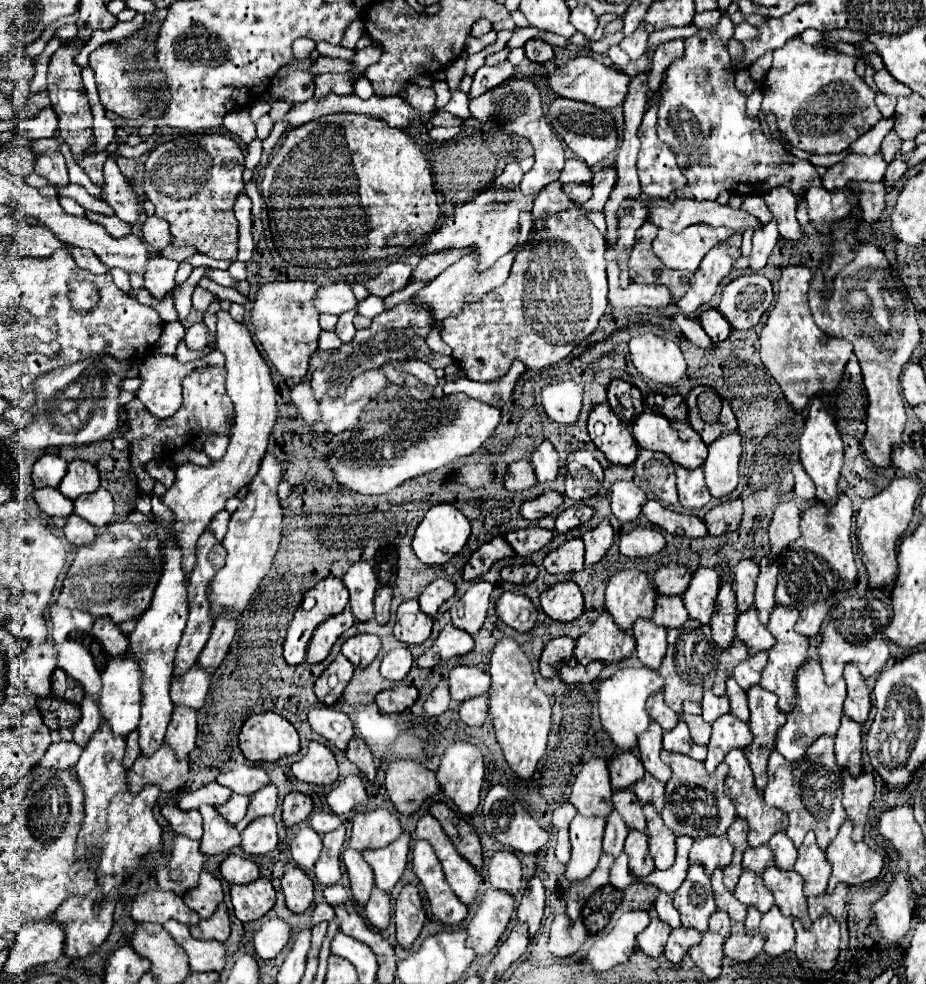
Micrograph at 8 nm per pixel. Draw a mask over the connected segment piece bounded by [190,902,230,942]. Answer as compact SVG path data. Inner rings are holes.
M222 902L210 918L200 920L196 926L190 926L190 932L198 940L218 940L218 942L224 942L230 936L230 920L228 920L226 904Z

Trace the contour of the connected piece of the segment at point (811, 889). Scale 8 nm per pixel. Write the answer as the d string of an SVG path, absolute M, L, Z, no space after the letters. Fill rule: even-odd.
M808 832L802 842L802 848L798 848L798 860L794 870L804 878L806 898L820 896L822 892L826 892L832 868L830 864L826 864L826 852L818 848L814 832Z

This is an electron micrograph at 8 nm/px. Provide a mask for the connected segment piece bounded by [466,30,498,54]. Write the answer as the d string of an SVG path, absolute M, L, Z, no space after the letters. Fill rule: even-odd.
M490 30L488 34L484 34L484 36L480 36L480 38L476 38L476 36L468 36L468 40L466 40L466 52L468 54L476 54L476 52L480 52L480 50L484 50L488 44L492 44L494 40L496 40L496 30Z

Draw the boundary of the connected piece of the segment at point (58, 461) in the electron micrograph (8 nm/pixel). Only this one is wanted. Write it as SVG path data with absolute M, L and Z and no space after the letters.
M44 454L36 460L32 468L32 480L36 488L58 488L60 480L66 476L66 460L56 454Z

